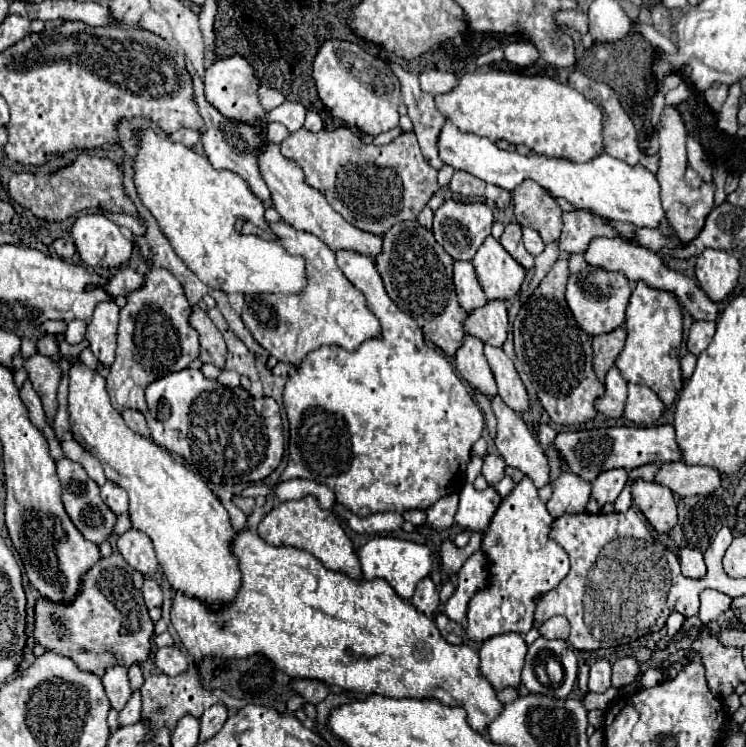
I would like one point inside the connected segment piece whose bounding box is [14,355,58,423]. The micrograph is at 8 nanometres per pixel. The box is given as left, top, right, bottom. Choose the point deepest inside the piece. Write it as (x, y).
(43, 372)

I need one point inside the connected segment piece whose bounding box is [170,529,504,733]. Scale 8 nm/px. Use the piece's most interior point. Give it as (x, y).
(312, 623)

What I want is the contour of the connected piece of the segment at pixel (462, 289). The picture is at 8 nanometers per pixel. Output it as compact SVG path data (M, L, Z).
M454 261L454 285L456 285L458 301L466 313L486 303L486 295L476 279L476 273L470 261Z

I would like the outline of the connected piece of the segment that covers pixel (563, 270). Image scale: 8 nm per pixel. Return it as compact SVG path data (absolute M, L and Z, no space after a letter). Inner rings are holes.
M560 255L554 267L528 297L534 301L526 301L512 323L516 357L530 375L540 405L558 425L576 425L594 419L594 399L604 393L604 385L592 369L592 339L578 327L564 299L568 277L568 255Z

